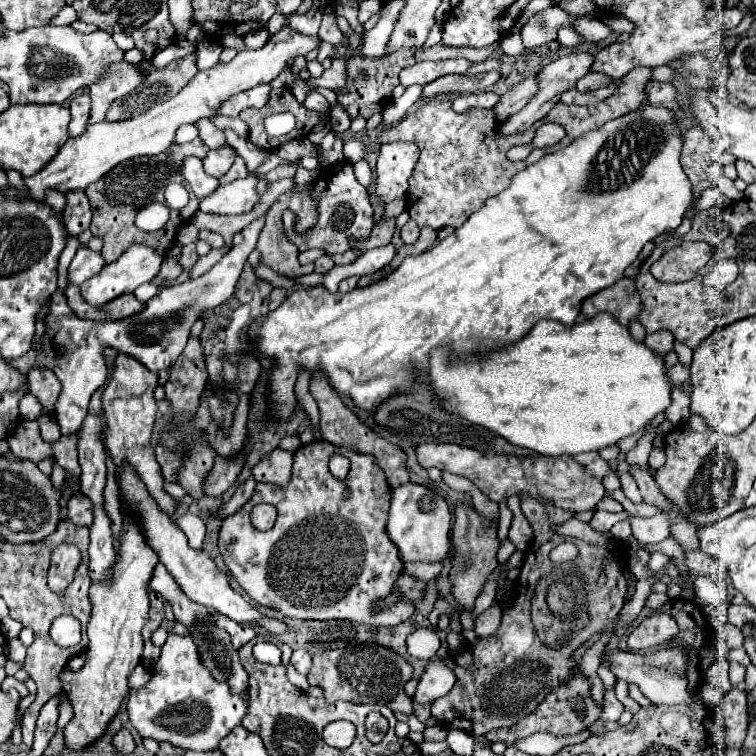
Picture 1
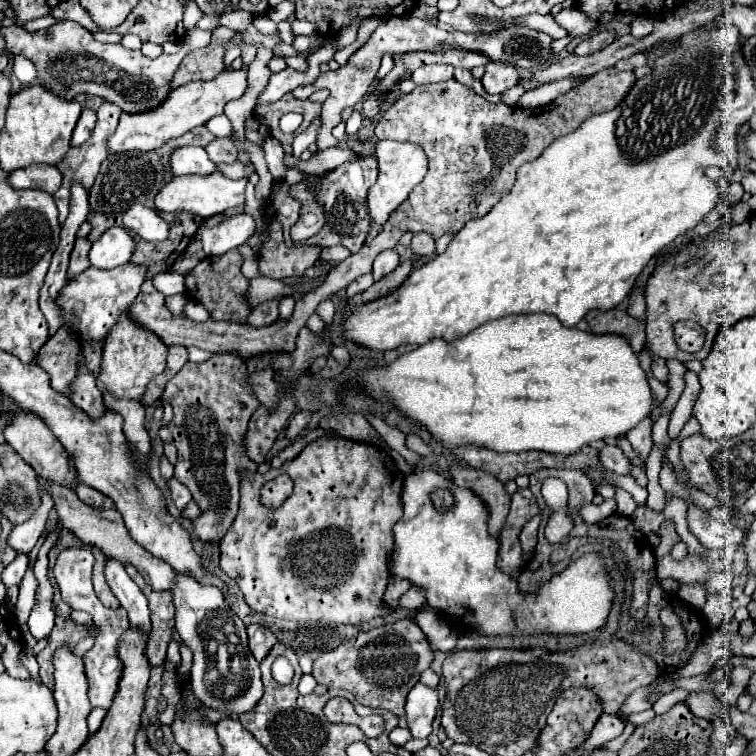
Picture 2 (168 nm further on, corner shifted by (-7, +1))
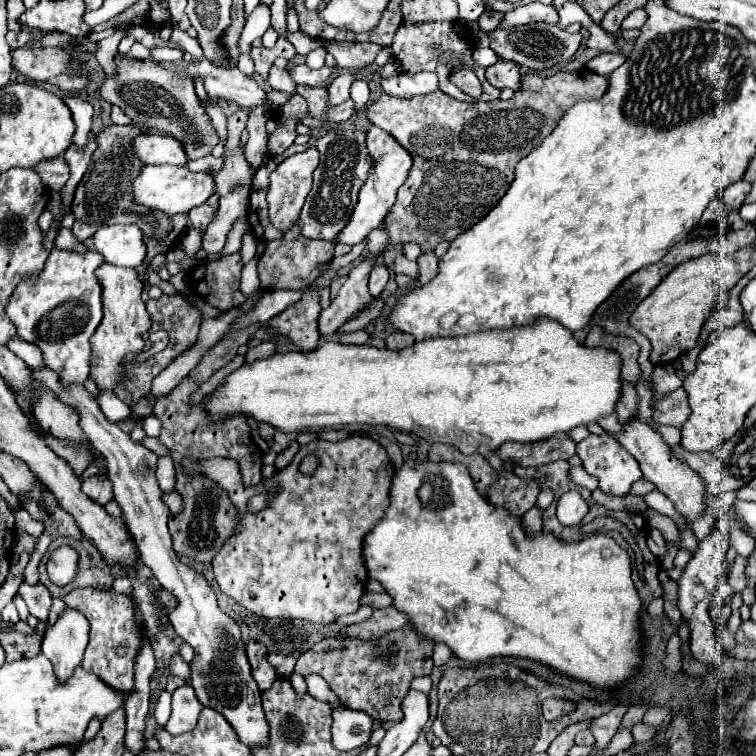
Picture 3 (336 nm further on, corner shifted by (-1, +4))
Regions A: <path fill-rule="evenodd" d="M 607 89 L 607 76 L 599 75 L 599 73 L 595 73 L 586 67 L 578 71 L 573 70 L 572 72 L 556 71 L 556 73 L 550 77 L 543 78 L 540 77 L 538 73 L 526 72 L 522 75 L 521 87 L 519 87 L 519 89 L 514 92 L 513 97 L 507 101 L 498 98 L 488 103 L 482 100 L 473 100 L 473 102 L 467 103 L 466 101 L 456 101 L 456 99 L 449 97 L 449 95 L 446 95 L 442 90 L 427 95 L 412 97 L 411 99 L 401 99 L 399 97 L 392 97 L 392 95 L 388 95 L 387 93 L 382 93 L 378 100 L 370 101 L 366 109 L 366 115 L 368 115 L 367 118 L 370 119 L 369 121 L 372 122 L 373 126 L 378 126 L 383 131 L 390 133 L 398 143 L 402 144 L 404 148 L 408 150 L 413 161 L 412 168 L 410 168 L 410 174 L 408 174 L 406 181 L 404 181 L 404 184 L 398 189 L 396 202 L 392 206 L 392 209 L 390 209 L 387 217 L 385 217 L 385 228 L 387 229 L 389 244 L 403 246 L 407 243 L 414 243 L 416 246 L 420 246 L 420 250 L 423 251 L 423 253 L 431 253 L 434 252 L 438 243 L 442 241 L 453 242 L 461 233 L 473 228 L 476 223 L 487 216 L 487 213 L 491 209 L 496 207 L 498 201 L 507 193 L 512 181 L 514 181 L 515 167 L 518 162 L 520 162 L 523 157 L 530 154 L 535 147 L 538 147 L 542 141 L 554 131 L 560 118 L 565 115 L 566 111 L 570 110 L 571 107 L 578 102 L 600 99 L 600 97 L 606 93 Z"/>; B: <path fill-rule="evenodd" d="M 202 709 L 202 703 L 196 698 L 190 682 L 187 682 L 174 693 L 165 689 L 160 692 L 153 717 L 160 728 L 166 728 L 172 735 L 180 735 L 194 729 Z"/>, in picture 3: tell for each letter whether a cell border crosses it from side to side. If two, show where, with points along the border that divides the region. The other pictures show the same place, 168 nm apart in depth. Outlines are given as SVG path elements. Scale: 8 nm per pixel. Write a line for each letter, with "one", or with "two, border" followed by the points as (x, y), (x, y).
A: one
B: two, border (171, 693), (171, 713), (165, 723), (165, 727)

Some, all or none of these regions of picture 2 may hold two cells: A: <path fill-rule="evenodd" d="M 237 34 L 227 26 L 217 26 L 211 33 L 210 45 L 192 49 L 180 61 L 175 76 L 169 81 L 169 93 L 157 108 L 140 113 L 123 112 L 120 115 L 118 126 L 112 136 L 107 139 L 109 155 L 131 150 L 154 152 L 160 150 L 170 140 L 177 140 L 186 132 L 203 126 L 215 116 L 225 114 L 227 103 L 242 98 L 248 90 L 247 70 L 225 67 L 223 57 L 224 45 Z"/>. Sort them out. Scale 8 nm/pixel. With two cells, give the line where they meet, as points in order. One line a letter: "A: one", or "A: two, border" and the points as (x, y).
A: two, border (225, 68), (210, 79), (191, 80), (169, 91)

